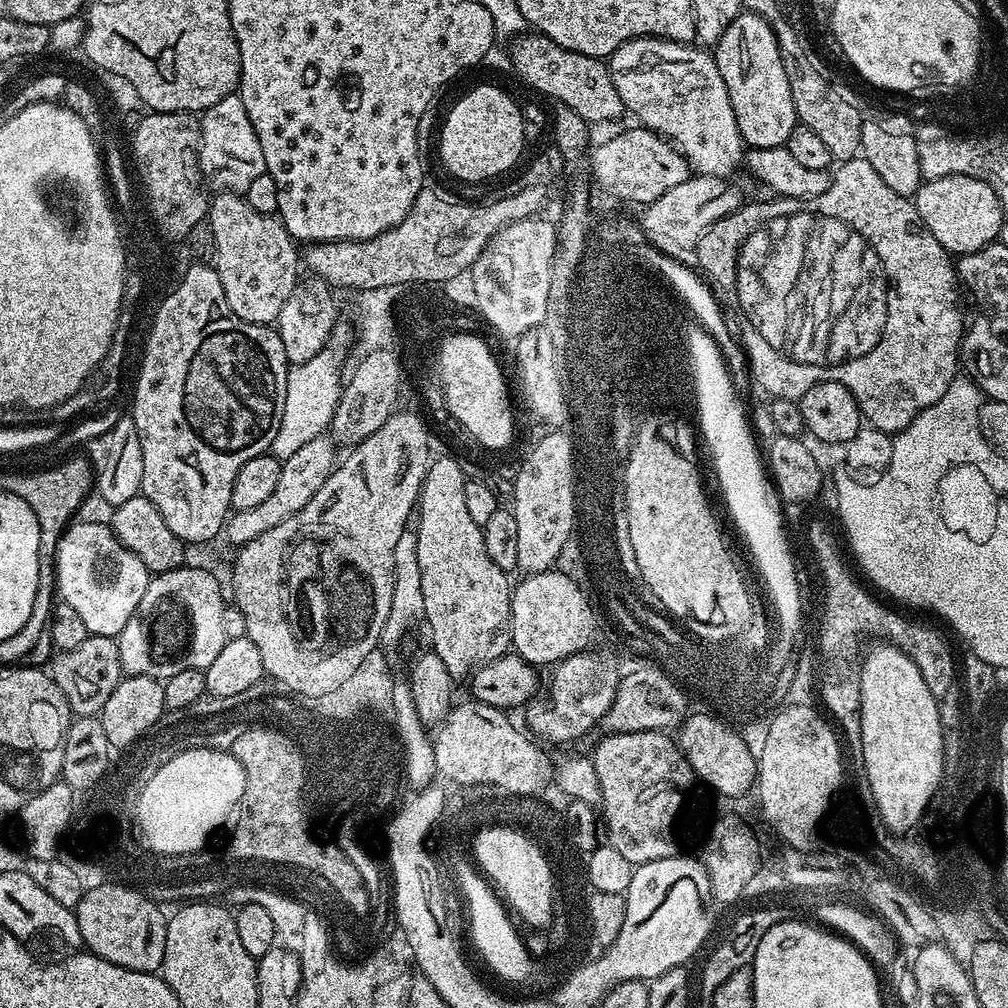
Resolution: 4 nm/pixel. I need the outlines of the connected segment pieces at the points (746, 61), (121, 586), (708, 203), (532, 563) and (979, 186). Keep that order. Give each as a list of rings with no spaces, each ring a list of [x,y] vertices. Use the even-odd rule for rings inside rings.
[[[741,11],[740,15],[726,26],[726,34],[714,46],[714,59],[722,74],[722,82],[726,82],[726,90],[730,94],[730,106],[734,106],[734,118],[738,122],[740,137],[749,149],[778,148],[787,145],[790,130],[798,122],[794,110],[794,98],[790,94],[790,82],[786,78],[786,66],[782,66],[782,54],[778,50],[778,42],[774,30],[756,12]]]
[[[107,523],[76,524],[65,531],[56,548],[56,586],[61,601],[70,606],[86,622],[89,633],[94,636],[119,637],[120,631],[130,622],[130,618],[138,610],[138,602],[142,602],[142,594],[146,594],[150,573],[143,562],[132,553],[125,544],[112,532]]]
[[[689,175],[687,180],[678,182],[674,190],[666,190],[662,198],[650,202],[643,209],[644,212],[638,221],[638,228],[643,239],[652,244],[662,254],[675,258],[691,257],[696,251],[696,243],[702,238],[702,234],[714,222],[718,222],[723,216],[735,212],[742,203],[740,192],[731,188],[729,181],[723,176]]]
[[[548,430],[544,437],[528,452],[528,457],[520,464],[514,475],[510,495],[510,507],[518,522],[518,562],[521,573],[547,572],[557,567],[556,559],[565,555],[568,539],[576,527],[575,490],[578,487],[578,457],[573,452],[571,435],[564,430]]]
[[[947,176],[937,180],[924,180],[915,194],[914,203],[920,223],[928,229],[930,234],[934,234],[936,241],[950,254],[982,250],[999,237],[1000,227],[1006,219],[1006,209],[1001,206],[998,194],[991,188],[988,181],[969,176]]]

